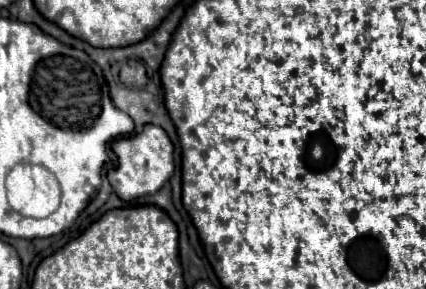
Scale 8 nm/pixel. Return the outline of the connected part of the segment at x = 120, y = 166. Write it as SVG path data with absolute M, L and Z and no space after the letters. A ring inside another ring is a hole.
M149 124L137 136L115 140L113 152L117 154L117 166L113 170L109 170L107 176L109 176L109 182L115 190L115 194L123 202L131 202L141 196L159 192L163 188L163 184L173 176L173 170L175 170L173 144L171 144L169 136L165 134L165 130L159 126Z

